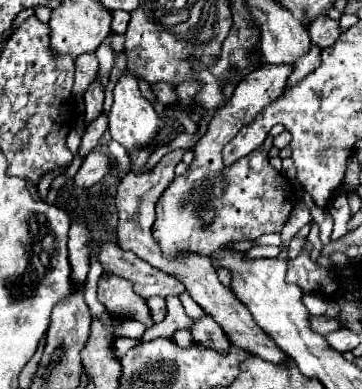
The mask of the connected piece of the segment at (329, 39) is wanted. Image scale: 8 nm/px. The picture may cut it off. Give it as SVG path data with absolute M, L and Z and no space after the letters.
M319 16L309 26L309 38L319 48L331 46L339 38L339 22L331 20L329 16Z

